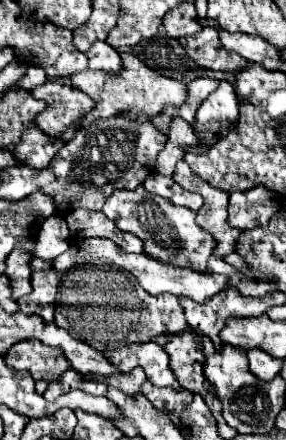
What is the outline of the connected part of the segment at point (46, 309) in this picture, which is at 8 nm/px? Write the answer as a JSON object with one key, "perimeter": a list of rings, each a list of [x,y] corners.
{"perimeter":[[[42,270],[32,274],[32,294],[18,300],[20,312],[36,314],[44,320],[44,324],[54,322],[56,308],[56,288],[60,282],[60,274],[56,270]]]}

